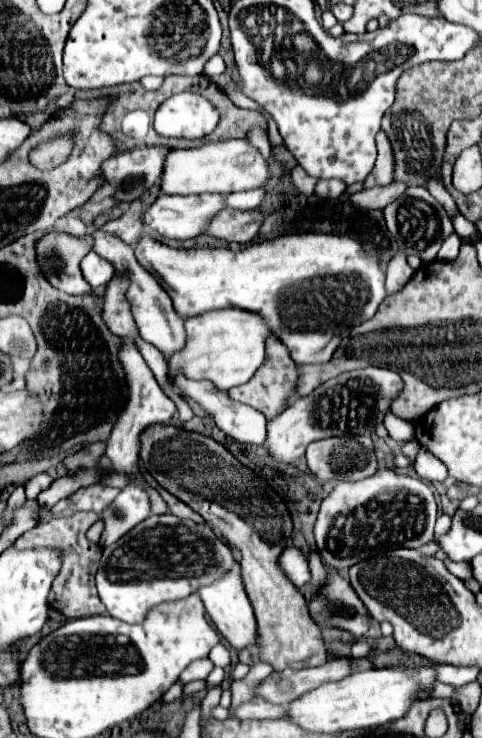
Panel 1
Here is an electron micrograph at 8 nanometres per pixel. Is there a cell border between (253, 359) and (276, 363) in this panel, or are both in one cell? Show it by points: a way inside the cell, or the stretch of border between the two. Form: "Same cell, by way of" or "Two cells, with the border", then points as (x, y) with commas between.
Two cells, with the border (228, 390), (248, 383), (256, 375), (256, 372), (266, 363), (268, 340), (276, 338)

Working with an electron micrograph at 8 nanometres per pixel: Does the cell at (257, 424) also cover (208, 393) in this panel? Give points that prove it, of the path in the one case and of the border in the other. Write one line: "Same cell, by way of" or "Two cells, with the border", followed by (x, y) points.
Same cell, by way of (232, 405)

